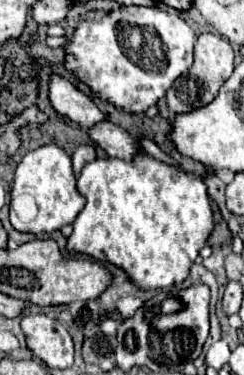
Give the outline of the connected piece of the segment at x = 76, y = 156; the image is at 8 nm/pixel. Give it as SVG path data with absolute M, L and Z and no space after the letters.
M89 144L79 146L79 148L73 152L73 156L71 156L73 172L79 176L79 172L83 170L83 166L89 164L89 162L93 162L95 158L97 158L97 156L95 156L95 148L93 148L93 146L89 146Z

